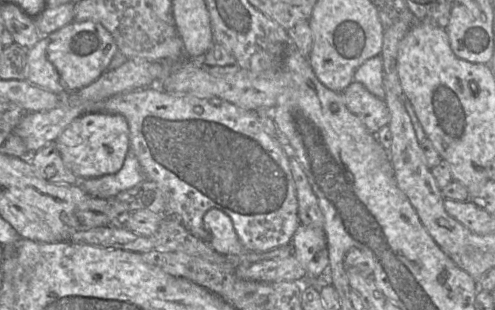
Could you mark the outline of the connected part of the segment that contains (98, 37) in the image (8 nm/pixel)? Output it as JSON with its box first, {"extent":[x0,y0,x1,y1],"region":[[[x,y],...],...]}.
{"extent":[26,21,118,94],"region":[[[73,21],[53,33],[42,35],[32,48],[28,48],[26,80],[55,94],[75,92],[97,80],[107,70],[118,51],[112,35],[101,24],[92,21]]]}

